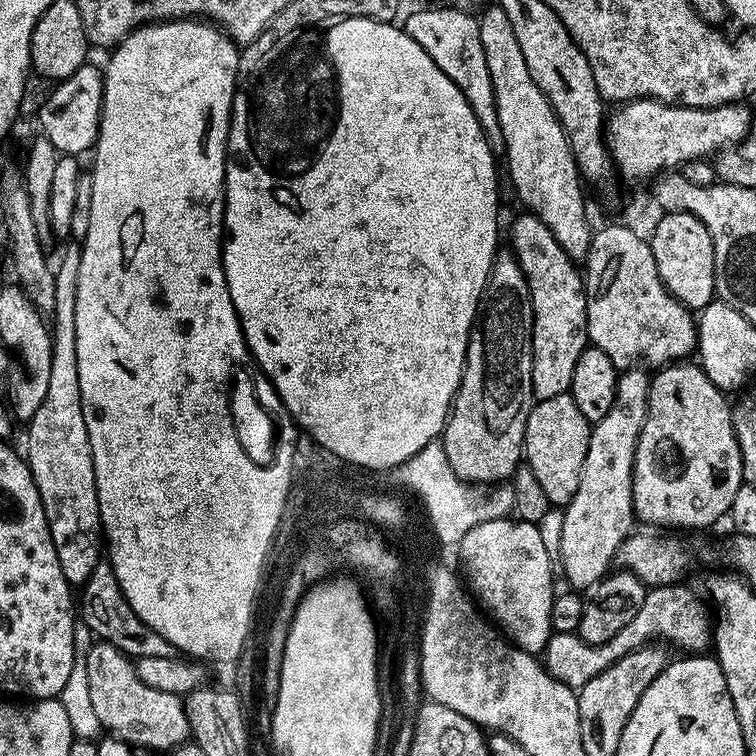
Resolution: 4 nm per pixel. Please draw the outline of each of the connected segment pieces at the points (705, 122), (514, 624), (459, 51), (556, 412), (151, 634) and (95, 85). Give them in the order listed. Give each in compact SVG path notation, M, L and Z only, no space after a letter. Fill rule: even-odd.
M629 100L619 105L613 115L609 115L605 125L605 140L613 165L617 173L621 173L628 180L644 180L648 177L651 179L665 170L680 168L687 160L708 158L721 150L731 149L732 145L740 143L753 127L752 116L744 106L743 103L737 102L723 104L717 108L681 108L662 104L659 100Z
M519 518L482 522L481 525L474 526L462 538L458 545L458 551L460 551L460 560L464 563L465 573L463 572L463 575L466 577L466 584L471 595L475 597L479 607L485 613L489 612L487 615L493 621L496 619L500 623L498 625L499 631L522 651L533 654L543 653L544 648L548 645L548 639L554 635L551 624L551 608L554 599L554 591L552 592L554 565L550 562L550 554L546 554L546 546L542 542L539 527Z
M420 8L402 20L402 29L454 82L454 86L470 102L470 110L474 110L474 118L478 118L478 126L482 126L482 134L490 146L492 155L500 158L504 154L502 138L502 122L498 122L498 106L494 98L494 82L490 82L490 69L486 67L486 50L482 50L480 37L480 21L475 15L463 12L460 8Z
M568 392L533 404L526 418L522 460L527 468L534 470L534 478L538 478L549 505L566 506L578 494L578 478L582 478L582 462L586 462L591 433L592 425L582 418L582 410L578 410Z
M101 562L94 566L94 574L86 578L86 582L78 592L78 616L85 620L97 641L114 646L118 651L123 652L125 656L133 661L142 658L177 658L176 647L162 634L150 630L138 614L126 602L126 594L118 586L118 578L114 574L111 563Z
M86 62L70 78L59 81L40 108L42 135L66 156L79 157L93 147L100 133L100 111L104 101L104 73L92 62Z

